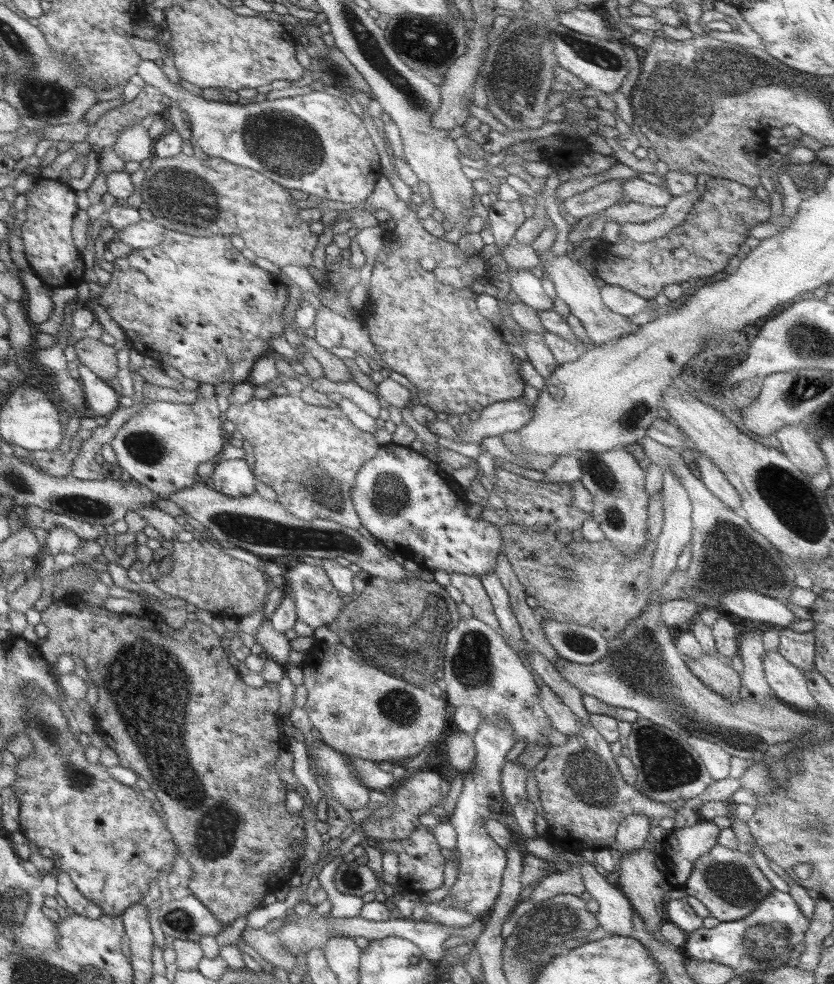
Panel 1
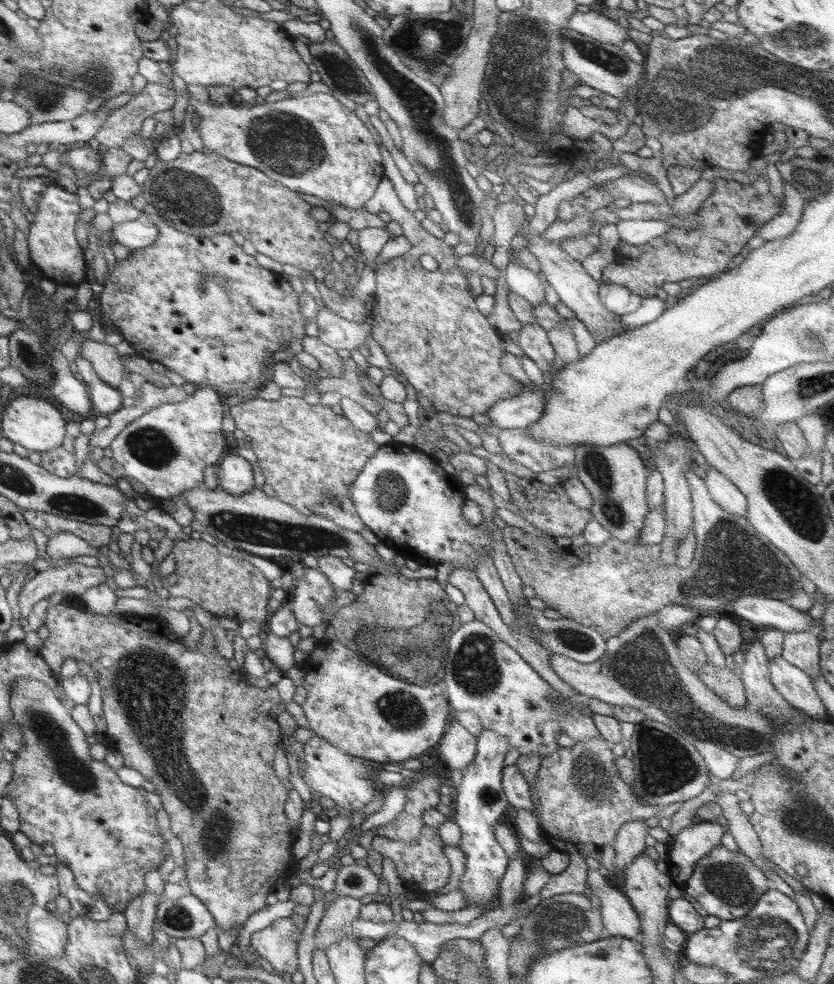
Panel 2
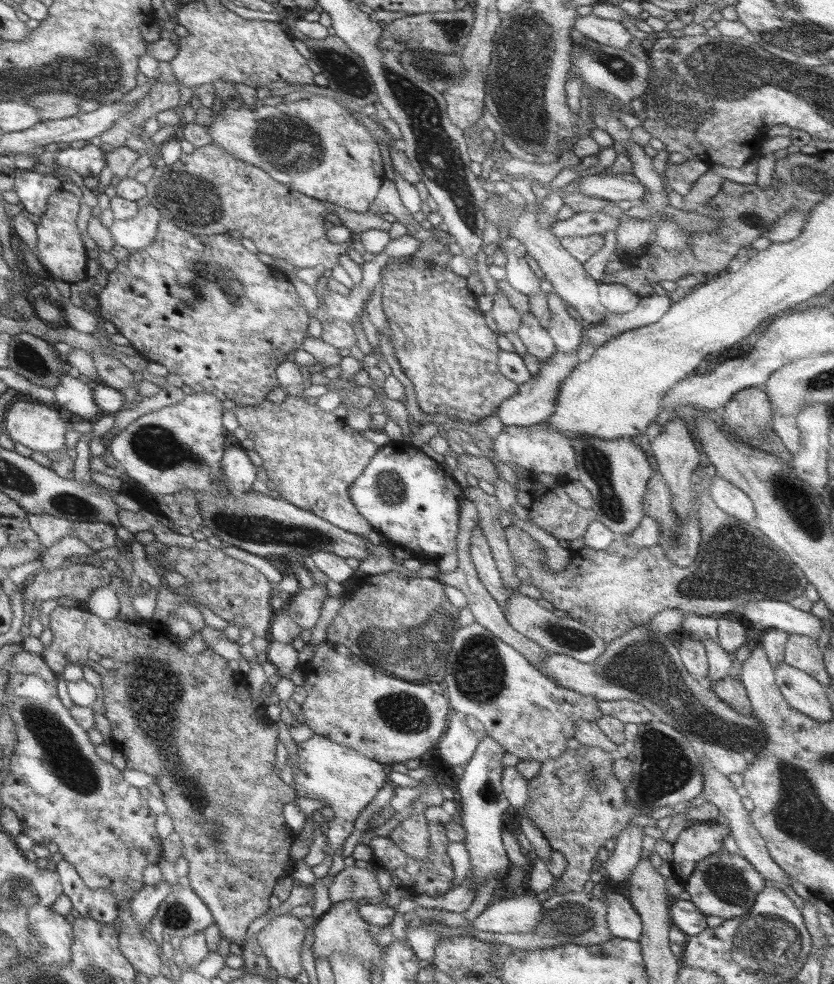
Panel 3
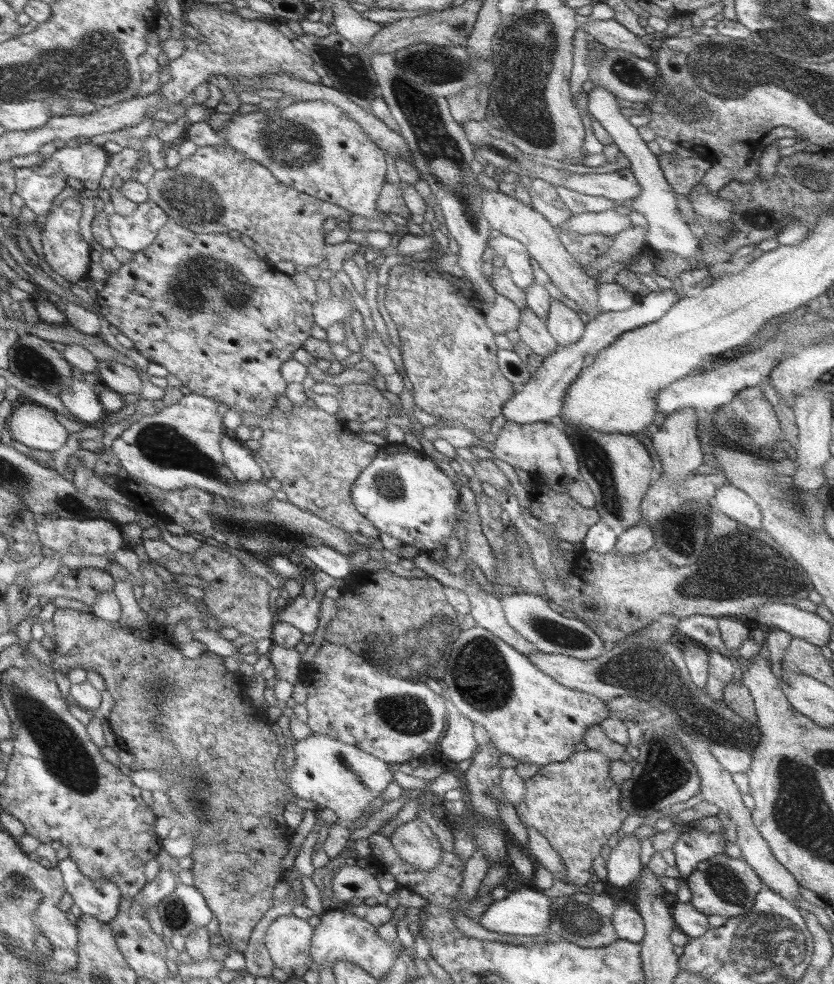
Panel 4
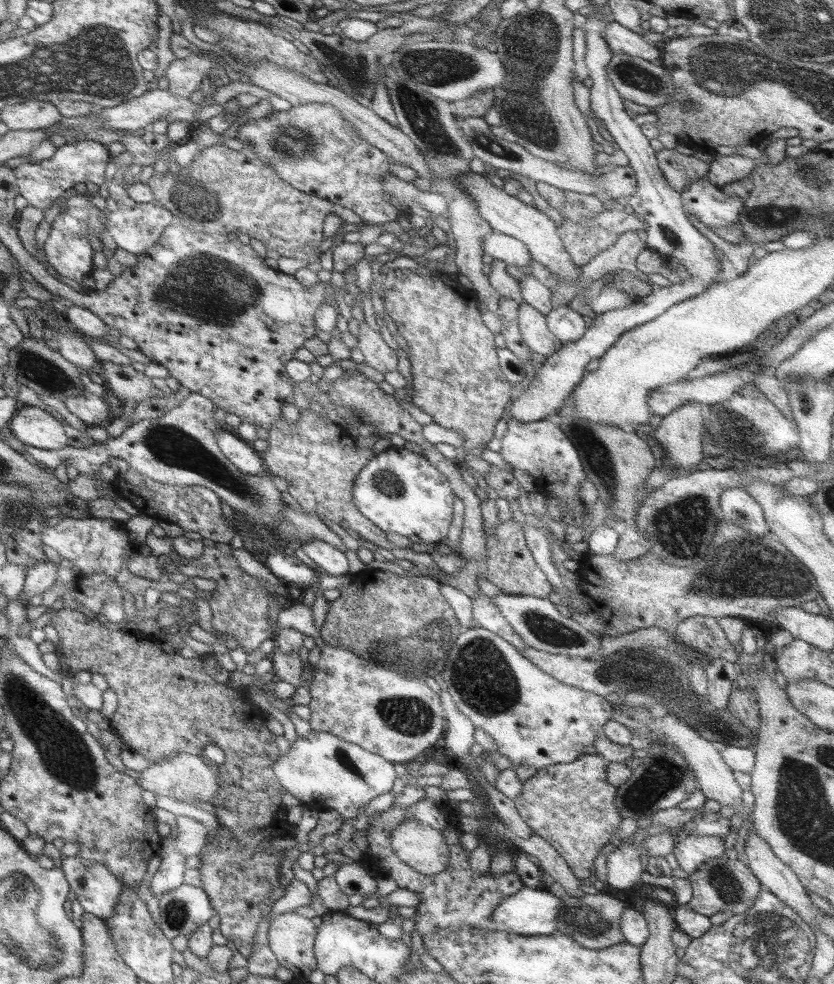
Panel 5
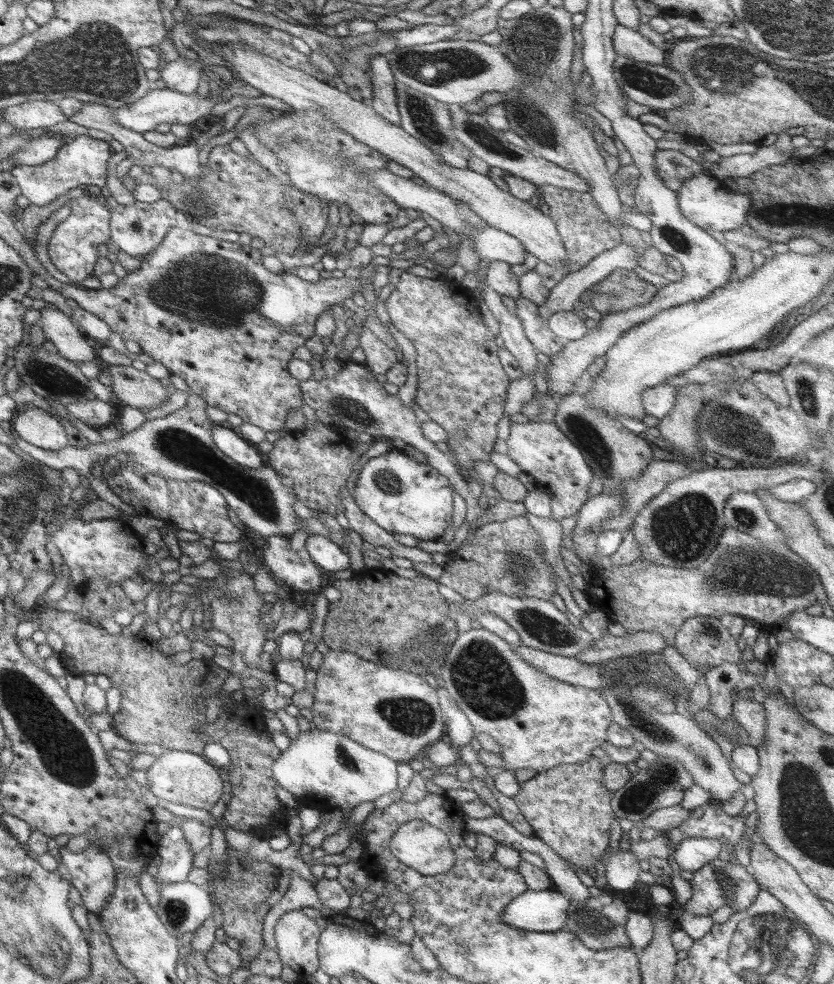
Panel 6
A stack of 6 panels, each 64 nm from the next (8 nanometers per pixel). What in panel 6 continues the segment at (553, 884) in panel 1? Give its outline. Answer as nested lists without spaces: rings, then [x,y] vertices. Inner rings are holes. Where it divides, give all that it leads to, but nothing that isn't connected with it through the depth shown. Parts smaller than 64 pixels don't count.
[[[593,756],[585,762],[555,766],[523,782],[521,790],[513,796],[533,836],[581,872],[597,864],[607,848],[611,822],[617,818],[611,808],[613,794],[603,786],[603,766],[605,762]]]

